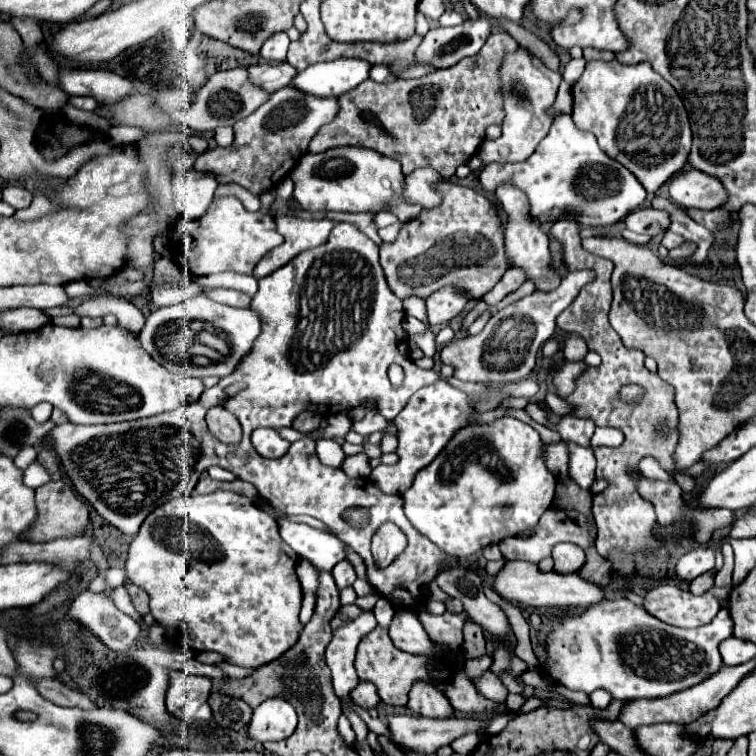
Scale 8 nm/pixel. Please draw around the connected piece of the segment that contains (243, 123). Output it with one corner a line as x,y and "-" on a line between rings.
285,86
269,96
253,114
235,124
235,142
229,148
213,148
197,156
195,168
213,172
221,184
235,182
249,188
253,194
263,194
277,186
281,178
295,166
307,152
309,140
317,134
319,126
329,124
337,114
337,98
315,98

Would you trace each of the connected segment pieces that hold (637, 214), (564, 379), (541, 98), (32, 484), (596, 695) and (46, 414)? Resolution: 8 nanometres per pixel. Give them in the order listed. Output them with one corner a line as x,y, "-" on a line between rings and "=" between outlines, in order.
641,206
641,208
633,210
631,214
627,214
623,224
631,232
657,236
669,228
669,214
663,210
651,208
651,206
=
565,360
561,366
557,366
555,374
553,374
553,384
555,384
555,394
559,398
567,398
571,394
571,390
575,390
575,380
579,378
579,374
589,368
583,360
579,362
569,362
=
519,48
513,54
507,54
501,66
503,80
503,100
505,100
505,122
503,134
497,140
485,140
479,156
485,164
489,162
523,162
535,152
537,144
547,136
553,116
547,114
547,108
555,102
557,88
561,84
561,74
549,70
539,58
531,56
525,48
=
33,462
27,470
25,470
25,486
29,488
39,488
43,484
51,482
51,472
41,464
41,462
=
597,690
597,692
593,692
593,694
589,694
589,698
591,698
591,704
593,704
593,708
607,708
609,706
609,702
611,702
611,694
609,692
605,692
605,690
=
41,402
41,404
31,408
31,416
33,416
35,422
43,424
43,422
47,422
51,418
51,410
53,410
53,406
49,402

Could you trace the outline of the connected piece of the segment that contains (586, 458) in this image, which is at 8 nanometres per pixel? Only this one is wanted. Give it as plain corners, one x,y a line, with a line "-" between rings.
577,444
567,446
569,446
569,478
583,490
591,490
591,482
595,482
595,456
591,448
583,448

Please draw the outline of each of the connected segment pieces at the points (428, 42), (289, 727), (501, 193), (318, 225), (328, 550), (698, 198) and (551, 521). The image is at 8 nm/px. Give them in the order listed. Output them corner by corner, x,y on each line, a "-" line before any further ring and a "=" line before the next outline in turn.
483,14
479,18
475,18
475,20
465,20
463,26
459,26
459,28
429,30
425,40
417,48
417,60
419,62
429,62
435,68
449,68
449,66
453,66
455,62
459,62
465,56
475,56
481,50
483,42
489,38
491,32
493,32
493,22
491,22
491,18
487,18
=
267,698
253,710
249,738
257,742
285,740
295,732
297,712
285,698
=
503,184
495,190
495,198
501,204
501,208
507,214
507,228
505,228
505,250
507,256
511,260
513,266
519,266
527,272
527,278
533,280
537,284
537,290
553,290
559,286
561,276
555,274
549,268
551,256
549,256
549,238
543,232
541,224
535,222
535,218
531,218
529,214
529,206
527,206
527,196
513,184
=
275,216
275,222
285,242
267,252
267,256
263,256
263,260
255,266
255,272
251,272
255,280
285,266
299,252
327,242
327,236
335,226
333,220
301,220
295,216
=
279,520
281,538
301,556
307,558
317,570
331,570
337,562
347,558
345,544
323,530
315,530
307,524
295,524
=
689,166
671,178
669,194
675,204
685,208
713,210
727,202
727,192
717,178
=
555,508
555,510
547,510
543,514
541,530
539,528
533,530
533,534
527,538
507,538
507,540
499,542
499,548
507,560
527,560
527,562
539,564
539,560
551,556
553,546
559,542
571,542
571,544
577,544
583,550
587,550
595,544
595,538
597,538
597,526
593,526
587,520
587,516
583,516
575,510
557,510

